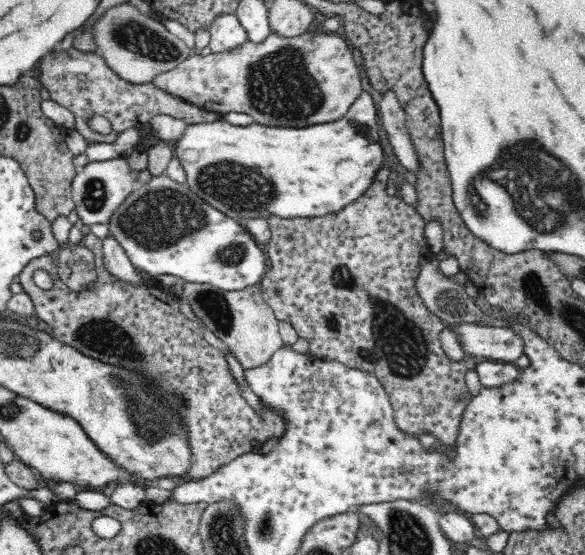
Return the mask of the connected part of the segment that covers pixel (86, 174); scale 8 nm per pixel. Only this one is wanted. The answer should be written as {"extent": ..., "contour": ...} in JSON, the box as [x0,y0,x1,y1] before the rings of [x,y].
{"extent":[71,158,137,225],"contour":[[[110,158],[88,162],[81,173],[72,180],[71,195],[75,210],[84,225],[108,223],[114,211],[135,191],[137,185],[134,170],[124,159]]]}

